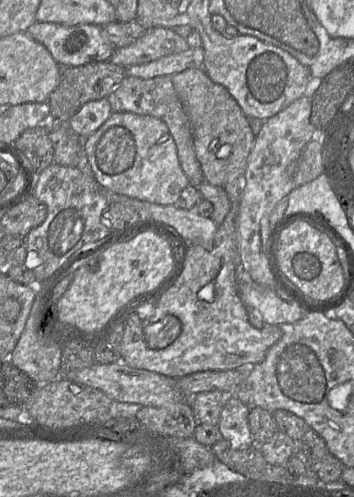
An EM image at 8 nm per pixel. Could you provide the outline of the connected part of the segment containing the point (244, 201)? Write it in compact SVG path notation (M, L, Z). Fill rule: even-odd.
M303 95L264 121L260 132L255 136L248 157L245 171L245 188L238 211L238 249L241 257L241 268L247 271L251 278L262 287L275 287L270 258L270 239L277 221L271 226L270 216L278 202L295 188L294 176L303 150L319 134L319 131L312 125L310 116L311 97Z

